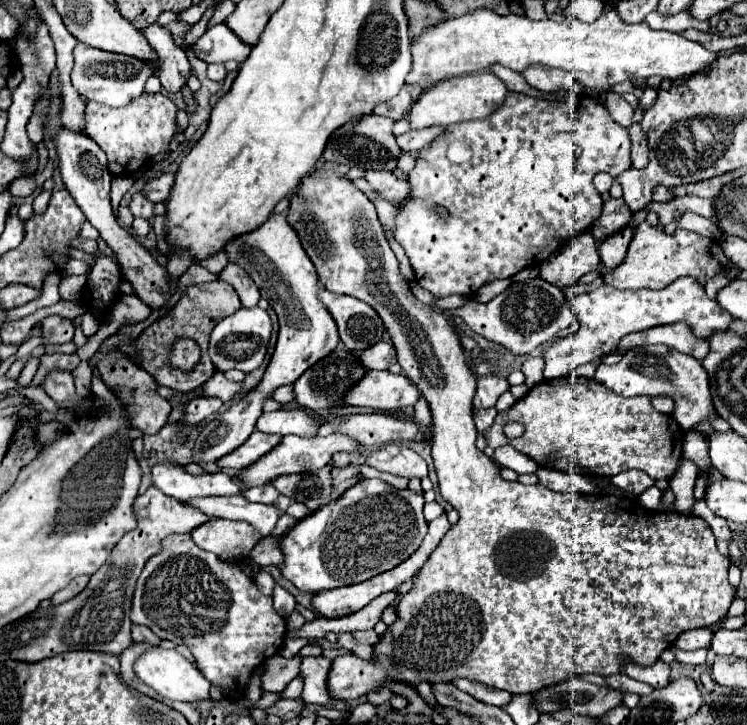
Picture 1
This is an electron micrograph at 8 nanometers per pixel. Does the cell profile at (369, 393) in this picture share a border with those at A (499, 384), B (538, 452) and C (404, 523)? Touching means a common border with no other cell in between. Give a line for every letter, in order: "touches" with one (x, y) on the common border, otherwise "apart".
A: apart
B: apart
C: apart

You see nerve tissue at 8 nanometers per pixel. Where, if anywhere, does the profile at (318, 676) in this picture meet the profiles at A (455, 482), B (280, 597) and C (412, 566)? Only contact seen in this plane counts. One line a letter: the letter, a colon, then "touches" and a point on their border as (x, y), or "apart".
A: touches (328, 685)
B: apart
C: apart

